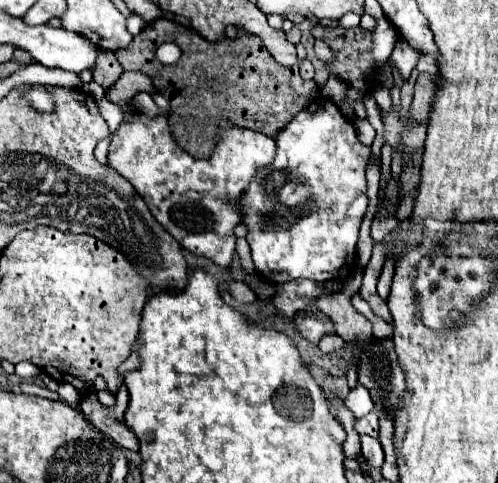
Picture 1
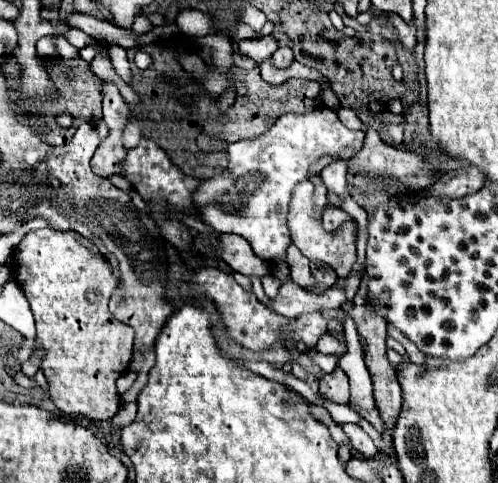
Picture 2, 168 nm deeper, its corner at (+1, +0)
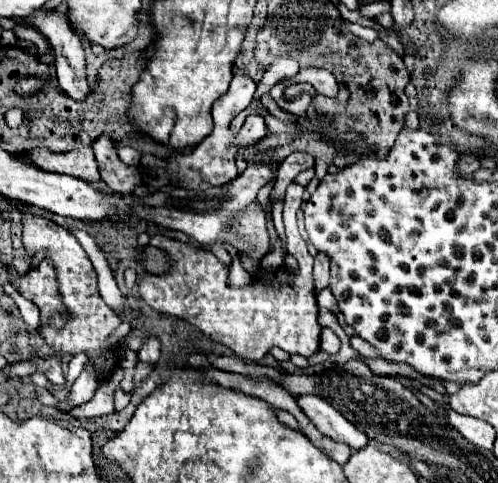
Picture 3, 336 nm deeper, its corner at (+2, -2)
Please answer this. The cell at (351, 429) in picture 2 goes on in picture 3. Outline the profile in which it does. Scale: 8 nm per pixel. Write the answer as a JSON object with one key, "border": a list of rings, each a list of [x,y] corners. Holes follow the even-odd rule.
{"border":[[[298,395],[296,403],[306,413],[306,417],[316,425],[316,429],[320,433],[328,435],[330,439],[334,439],[338,443],[346,443],[354,451],[362,449],[368,443],[366,435],[362,435],[362,431],[358,431],[358,427],[354,427],[348,419],[344,419],[322,397],[318,397],[318,395]]]}

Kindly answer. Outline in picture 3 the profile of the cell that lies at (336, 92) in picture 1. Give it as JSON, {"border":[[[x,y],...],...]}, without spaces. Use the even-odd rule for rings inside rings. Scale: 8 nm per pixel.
{"border":[[[472,153],[462,155],[462,159],[458,161],[458,169],[460,169],[460,173],[464,173],[464,175],[470,175],[470,173],[478,171],[478,169],[480,169],[480,157],[478,157],[478,155],[472,155]]]}

